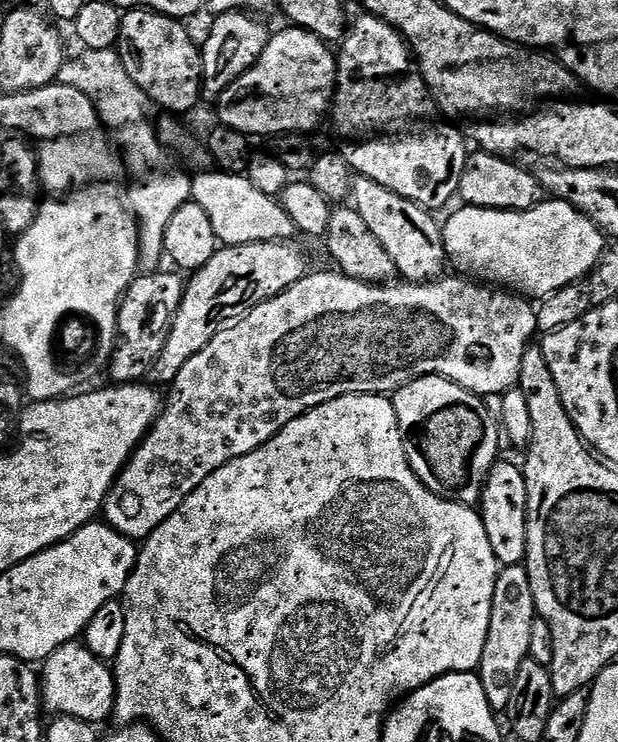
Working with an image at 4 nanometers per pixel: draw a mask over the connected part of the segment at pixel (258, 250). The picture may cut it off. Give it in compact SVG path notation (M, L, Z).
M254 242L239 244L233 248L221 247L197 272L191 273L184 286L184 297L178 306L176 316L172 320L172 329L166 338L166 346L162 346L162 354L148 371L147 379L153 385L171 385L173 378L229 324L250 314L254 306L282 294L290 286L294 286L303 276L309 275L310 267L304 256L288 242Z

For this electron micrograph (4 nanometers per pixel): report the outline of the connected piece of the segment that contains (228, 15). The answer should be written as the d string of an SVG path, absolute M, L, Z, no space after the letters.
M243 10L235 12L222 12L215 17L208 37L202 40L202 76L204 90L202 93L205 101L216 102L224 91L248 70L254 67L256 60L266 50L270 29L263 24L263 19L249 14Z

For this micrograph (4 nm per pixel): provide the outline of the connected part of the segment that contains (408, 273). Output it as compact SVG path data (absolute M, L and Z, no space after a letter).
M363 178L353 183L350 200L356 212L362 214L362 222L370 226L374 238L382 242L386 254L394 258L397 273L407 283L427 284L445 275L444 233L429 209L420 208L414 202L386 190L384 186L378 186L378 182L370 182Z

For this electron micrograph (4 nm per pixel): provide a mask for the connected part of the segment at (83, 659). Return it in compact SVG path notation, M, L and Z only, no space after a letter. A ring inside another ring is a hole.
M82 642L58 646L58 650L54 650L54 654L43 661L39 677L43 711L52 712L53 717L73 716L88 724L100 726L116 709L116 677L113 669L105 661L90 654Z

